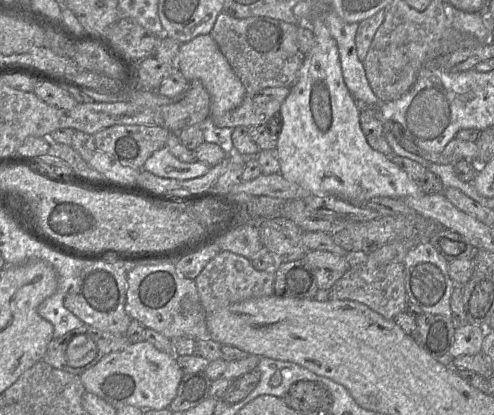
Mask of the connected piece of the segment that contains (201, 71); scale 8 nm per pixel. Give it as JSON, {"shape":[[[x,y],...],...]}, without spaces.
{"shape":[[[210,34],[199,35],[180,46],[177,69],[188,82],[199,80],[210,96],[209,117],[219,117],[236,109],[243,102],[246,91]]]}

